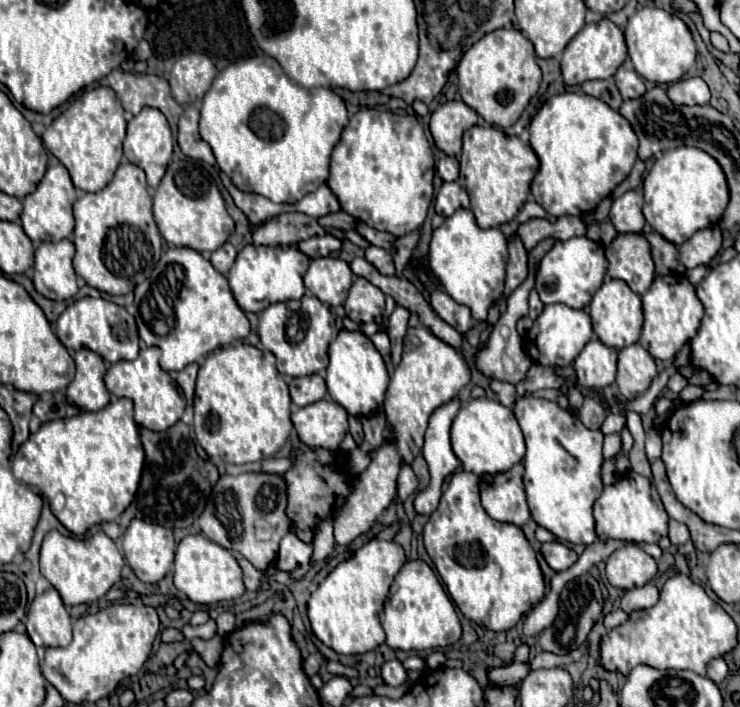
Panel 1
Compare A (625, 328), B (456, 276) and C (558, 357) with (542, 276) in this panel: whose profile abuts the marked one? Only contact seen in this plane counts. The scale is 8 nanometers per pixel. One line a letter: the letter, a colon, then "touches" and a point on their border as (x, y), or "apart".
A: touches (595, 292)
B: apart
C: touches (566, 305)

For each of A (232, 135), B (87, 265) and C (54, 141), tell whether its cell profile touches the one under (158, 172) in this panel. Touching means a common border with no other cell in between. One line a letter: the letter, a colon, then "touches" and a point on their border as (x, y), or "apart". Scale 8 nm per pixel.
A: apart
B: touches (142, 169)
C: touches (126, 128)

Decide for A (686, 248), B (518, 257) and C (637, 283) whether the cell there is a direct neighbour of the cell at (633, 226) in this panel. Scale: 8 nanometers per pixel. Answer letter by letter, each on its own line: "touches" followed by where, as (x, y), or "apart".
A: apart
B: apart
C: touches (629, 232)

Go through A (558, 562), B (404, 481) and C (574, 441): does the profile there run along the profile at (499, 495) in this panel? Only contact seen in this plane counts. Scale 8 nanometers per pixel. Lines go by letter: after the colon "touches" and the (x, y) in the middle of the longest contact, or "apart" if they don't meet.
A: apart
B: apart
C: touches (524, 490)

